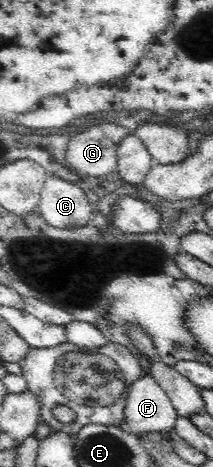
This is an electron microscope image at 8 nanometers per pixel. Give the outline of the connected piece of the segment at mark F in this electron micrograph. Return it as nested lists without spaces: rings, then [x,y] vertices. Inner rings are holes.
[[[150,373],[137,379],[126,391],[124,427],[133,434],[173,431],[179,418],[173,403]]]

